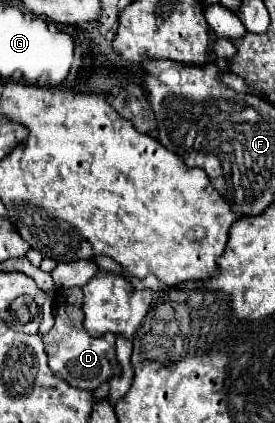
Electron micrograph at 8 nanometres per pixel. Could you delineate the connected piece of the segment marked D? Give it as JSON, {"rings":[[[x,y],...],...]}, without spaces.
{"rings":[[[58,289],[58,307],[56,307],[56,323],[54,327],[42,335],[44,349],[48,353],[48,367],[58,377],[70,383],[72,387],[94,391],[98,385],[114,375],[120,375],[120,363],[116,361],[114,339],[116,335],[106,333],[100,337],[90,335],[84,329],[84,313],[82,313],[82,289]]]}

